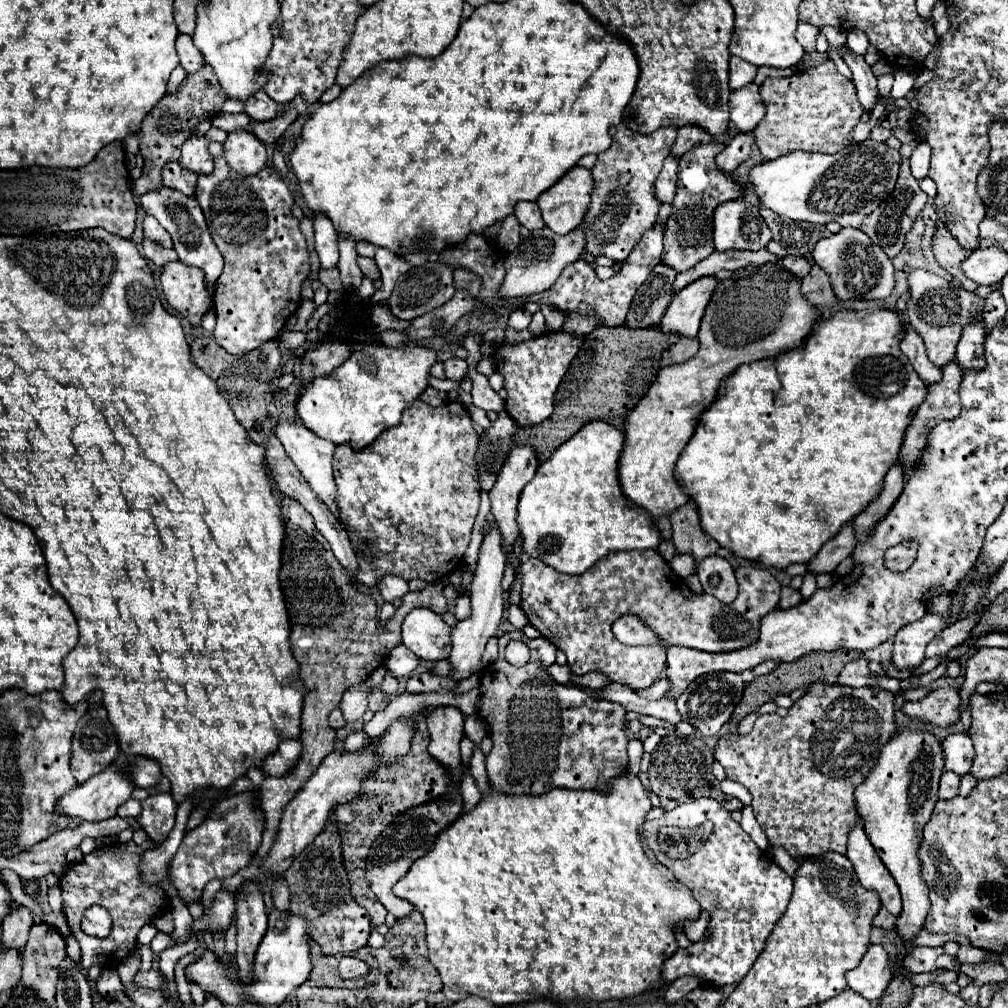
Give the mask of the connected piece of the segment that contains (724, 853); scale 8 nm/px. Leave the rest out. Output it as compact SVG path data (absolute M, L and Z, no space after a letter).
M703 798L695 804L715 804L715 826L713 826L713 832L709 836L709 840L701 846L701 850L697 850L691 858L685 858L685 860L671 860L667 858L665 854L663 856L657 856L657 860L661 864L665 864L667 868L673 870L675 878L681 882L681 880L703 880L705 884L699 884L697 888L691 888L695 900L701 904L701 910L709 912L711 914L711 920L709 920L709 930L713 932L709 940L701 940L701 942L695 942L691 948L687 950L677 950L663 966L663 980L665 984L673 982L675 978L679 976L685 976L685 974L697 974L705 980L705 984L709 986L717 986L717 988L725 988L725 986L731 986L731 984L737 984L745 978L745 974L751 970L753 962L757 960L757 956L763 952L765 944L767 944L767 938L771 936L777 920L785 914L785 908L791 900L791 894L793 894L793 880L787 876L787 872L783 872L771 858L767 860L765 852L761 852L755 842L751 840L751 836L739 826L739 822L735 822L731 818L731 814L721 806L717 804L715 800L711 798Z

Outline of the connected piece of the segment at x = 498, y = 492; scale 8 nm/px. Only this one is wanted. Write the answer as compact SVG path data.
M513 448L509 458L505 460L505 466L501 470L501 476L497 478L493 490L489 492L491 498L491 514L493 520L501 532L501 544L505 548L505 554L509 556L513 542L519 536L517 528L517 500L521 494L521 488L533 480L537 472L537 456L533 448Z

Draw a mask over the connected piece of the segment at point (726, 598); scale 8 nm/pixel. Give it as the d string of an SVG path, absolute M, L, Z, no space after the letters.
M707 556L697 564L697 576L703 592L715 596L717 600L731 604L737 596L737 580L731 564L721 556Z

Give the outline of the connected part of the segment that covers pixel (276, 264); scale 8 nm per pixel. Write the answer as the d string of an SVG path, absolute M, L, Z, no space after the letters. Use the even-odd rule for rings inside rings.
M211 142L209 152L213 156L215 168L211 174L199 176L195 200L199 202L209 232L225 258L225 268L215 284L215 294L213 294L215 316L217 316L213 334L215 340L229 354L241 356L245 352L251 352L253 348L259 348L259 344L277 338L283 332L283 326L287 324L289 316L297 312L301 304L301 284L309 276L309 252L305 236L299 230L299 220L291 212L293 194L285 184L285 180L279 176L279 172L267 166L253 176L245 176L229 168L223 156L223 144Z

